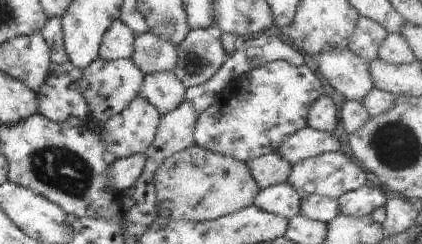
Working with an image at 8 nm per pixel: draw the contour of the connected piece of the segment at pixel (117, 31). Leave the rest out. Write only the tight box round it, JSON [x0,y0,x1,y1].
[99,19,136,59]

